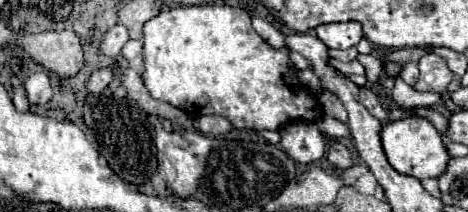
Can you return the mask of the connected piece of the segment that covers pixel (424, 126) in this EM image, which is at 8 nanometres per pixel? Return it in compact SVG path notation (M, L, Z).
M407 116L397 122L387 122L381 130L381 144L387 156L387 162L399 172L413 178L437 178L445 172L449 154L443 146L441 134L435 130L435 126L419 116Z

